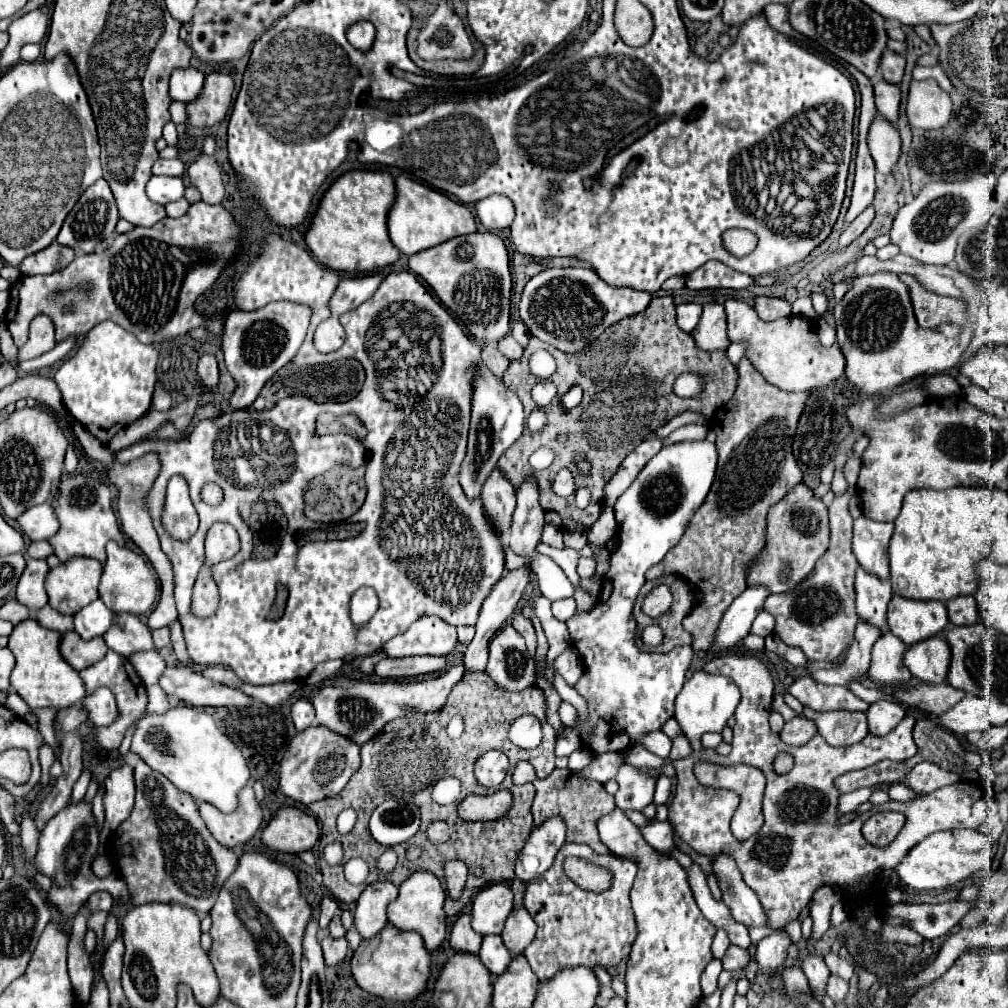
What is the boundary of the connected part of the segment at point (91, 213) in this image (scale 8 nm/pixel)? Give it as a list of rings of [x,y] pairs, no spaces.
[[[99,179],[91,187],[87,187],[85,193],[79,197],[79,201],[75,203],[75,207],[71,209],[71,213],[65,219],[65,223],[57,235],[57,241],[61,245],[75,249],[77,253],[93,253],[95,245],[115,231],[117,221],[119,221],[119,213],[117,213],[117,205],[115,205],[113,193],[109,189],[109,183],[105,179]]]

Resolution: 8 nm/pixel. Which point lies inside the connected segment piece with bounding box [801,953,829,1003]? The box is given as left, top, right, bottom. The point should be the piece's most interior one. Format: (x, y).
(813, 966)

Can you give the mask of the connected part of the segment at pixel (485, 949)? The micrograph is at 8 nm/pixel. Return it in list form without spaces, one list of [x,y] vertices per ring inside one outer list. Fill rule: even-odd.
[[[485,935],[479,959],[489,969],[489,973],[497,977],[497,975],[501,975],[503,969],[507,969],[513,955],[507,951],[507,947],[499,939],[499,935]]]

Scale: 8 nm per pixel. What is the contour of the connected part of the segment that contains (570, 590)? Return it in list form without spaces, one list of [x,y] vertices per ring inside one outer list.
[[[533,552],[532,571],[538,578],[541,593],[549,600],[568,598],[574,595],[574,587],[563,570],[548,556]]]

